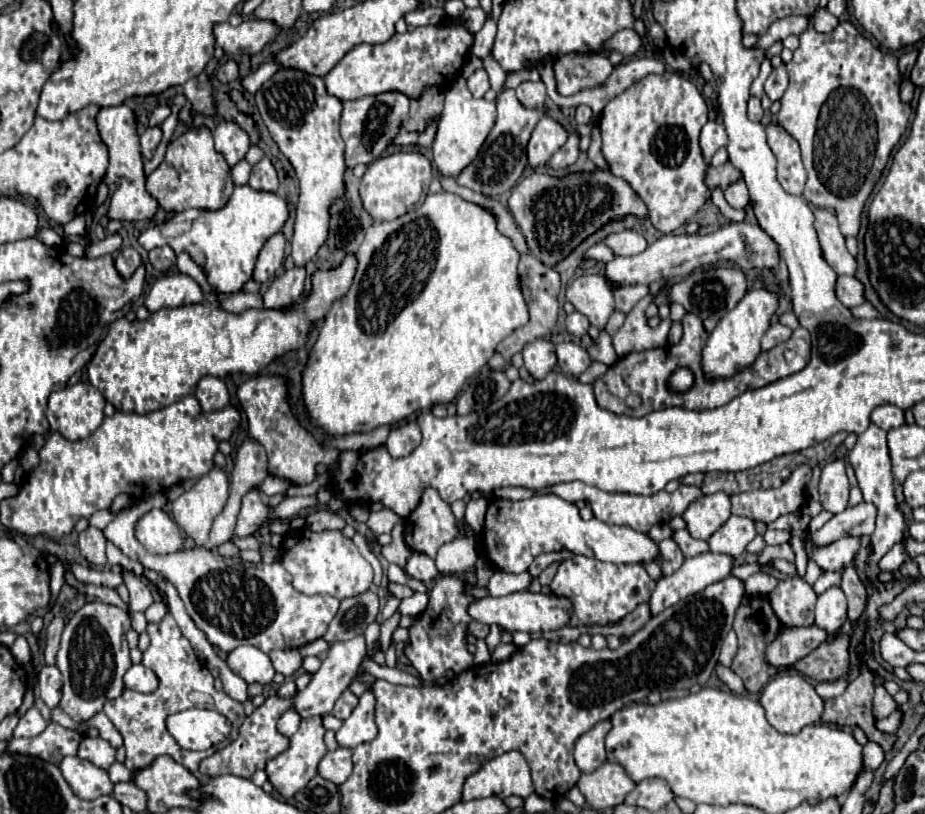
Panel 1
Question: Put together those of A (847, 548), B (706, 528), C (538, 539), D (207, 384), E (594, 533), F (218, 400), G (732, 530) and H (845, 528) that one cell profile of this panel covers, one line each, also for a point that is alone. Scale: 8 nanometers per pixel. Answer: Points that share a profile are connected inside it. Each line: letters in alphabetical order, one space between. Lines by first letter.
A
B
C E
D F
G
H

